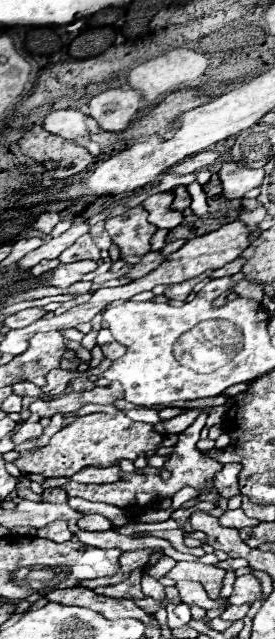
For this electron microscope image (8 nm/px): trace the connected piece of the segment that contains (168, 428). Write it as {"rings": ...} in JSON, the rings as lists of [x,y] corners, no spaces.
{"rings":[[[207,407],[201,410],[191,409],[186,410],[184,414],[180,414],[180,416],[176,416],[176,418],[172,418],[172,420],[164,420],[164,422],[158,422],[154,428],[158,428],[158,432],[162,432],[162,434],[180,434],[180,432],[184,432],[194,420],[196,420],[196,416],[200,414],[200,412],[211,413],[214,407]]]}

